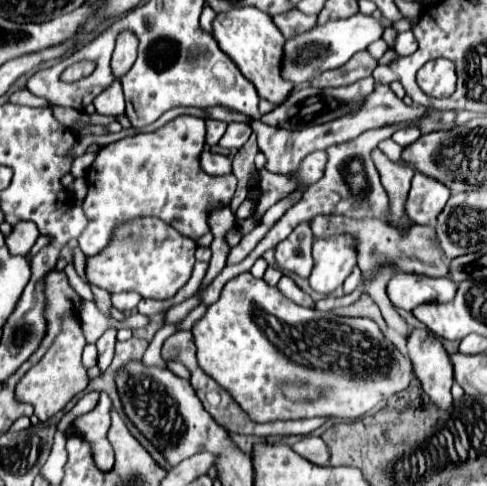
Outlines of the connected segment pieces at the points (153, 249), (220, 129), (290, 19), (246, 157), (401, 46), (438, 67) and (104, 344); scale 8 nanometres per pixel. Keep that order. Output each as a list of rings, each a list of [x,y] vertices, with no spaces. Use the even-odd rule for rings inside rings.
[[[138,217],[130,219],[130,223],[122,223],[122,227],[116,227],[110,245],[106,245],[104,251],[86,257],[84,273],[92,285],[108,293],[136,291],[142,297],[170,299],[190,279],[194,267],[194,251],[196,243],[180,235],[162,219]]]
[[[208,119],[208,121],[206,121],[206,129],[208,129],[208,133],[206,133],[206,143],[212,147],[212,145],[216,145],[216,143],[220,141],[220,137],[224,135],[226,123],[216,121],[216,119]]]
[[[294,9],[294,11],[288,11],[286,15],[276,15],[274,23],[282,31],[282,35],[286,39],[290,39],[292,35],[300,35],[300,33],[310,31],[316,25],[316,17],[314,15],[304,15],[298,9]]]
[[[252,135],[246,145],[242,145],[238,149],[238,153],[234,155],[234,161],[232,161],[232,167],[234,167],[234,175],[238,179],[238,187],[236,187],[236,193],[234,193],[234,199],[232,199],[232,211],[238,209],[238,205],[246,199],[248,195],[248,181],[250,181],[250,171],[254,169],[254,155],[258,153],[258,145],[256,145],[256,137]]]
[[[412,31],[398,35],[398,39],[396,39],[396,53],[398,55],[406,57],[406,55],[412,55],[416,49],[418,49],[418,43],[416,43],[416,37]]]
[[[430,61],[418,71],[418,85],[430,97],[450,97],[456,89],[456,82],[456,67],[452,61]]]
[[[114,329],[106,331],[106,333],[96,341],[96,347],[98,347],[98,367],[100,367],[102,373],[104,373],[104,371],[108,369],[108,365],[112,363],[114,343],[116,343],[116,331],[114,331]]]

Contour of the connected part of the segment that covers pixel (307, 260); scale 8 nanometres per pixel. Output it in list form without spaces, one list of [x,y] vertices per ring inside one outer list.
[[[302,221],[288,239],[278,243],[276,247],[276,261],[282,271],[292,271],[300,277],[308,277],[314,259],[312,259],[312,243],[314,235],[310,229],[310,221]]]

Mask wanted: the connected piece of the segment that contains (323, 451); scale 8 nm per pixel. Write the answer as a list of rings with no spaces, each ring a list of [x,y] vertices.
[[[308,435],[308,437],[300,437],[292,449],[302,455],[304,459],[316,463],[316,465],[328,465],[330,461],[330,451],[326,447],[326,443],[318,437],[318,435]]]

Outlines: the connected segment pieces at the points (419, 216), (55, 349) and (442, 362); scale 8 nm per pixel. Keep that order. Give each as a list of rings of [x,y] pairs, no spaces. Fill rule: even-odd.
[[[416,171],[412,179],[412,189],[406,201],[406,213],[416,225],[434,223],[450,197],[450,189],[436,179],[430,179]]]
[[[70,317],[64,319],[64,327],[62,333],[58,335],[58,339],[54,341],[54,345],[46,351],[46,355],[40,359],[40,363],[36,367],[32,367],[22,381],[16,387],[16,399],[30,403],[34,407],[34,415],[40,421],[46,421],[50,417],[54,417],[58,411],[62,411],[66,407],[66,403],[78,395],[80,391],[86,389],[88,385],[88,375],[86,369],[82,365],[82,349],[84,349],[86,341],[82,335],[82,327],[80,321]]]
[[[410,329],[406,337],[406,349],[414,363],[414,373],[424,387],[424,393],[440,409],[450,407],[454,369],[450,363],[450,355],[442,347],[440,339],[426,329]]]

